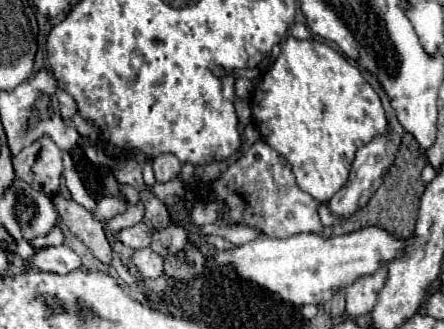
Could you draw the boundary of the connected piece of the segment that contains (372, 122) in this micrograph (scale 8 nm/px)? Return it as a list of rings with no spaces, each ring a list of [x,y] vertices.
[[[287,36],[281,56],[255,88],[253,120],[263,140],[291,166],[297,186],[327,204],[347,182],[359,146],[387,132],[379,94],[363,74],[327,42]]]

